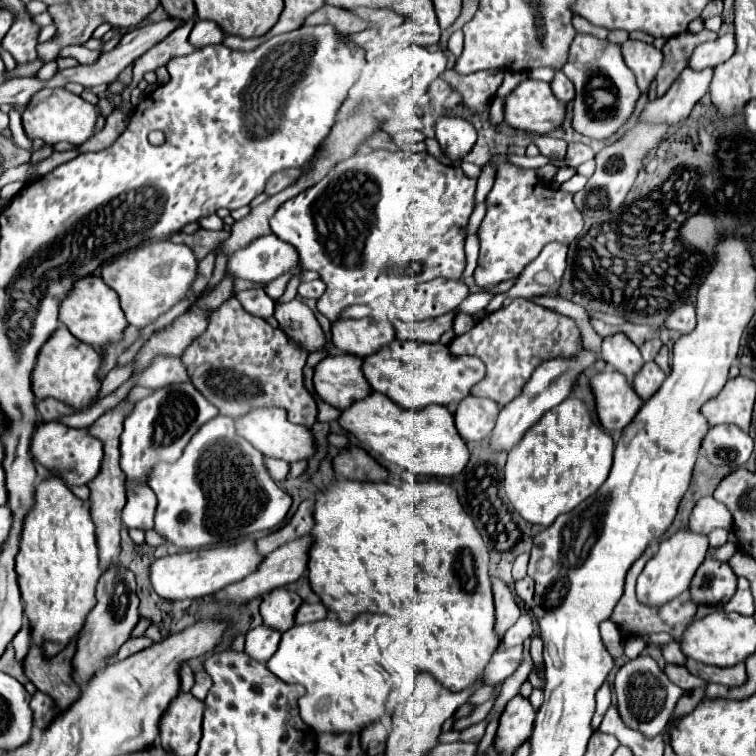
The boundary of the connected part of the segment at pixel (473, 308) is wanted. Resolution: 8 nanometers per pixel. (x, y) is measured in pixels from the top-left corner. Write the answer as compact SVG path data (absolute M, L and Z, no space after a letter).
M477 292L477 294L469 294L467 298L465 298L465 302L459 306L463 312L467 312L467 314L475 314L475 312L481 312L481 310L485 310L487 308L487 304L493 300L493 296L495 294L491 294L491 292Z

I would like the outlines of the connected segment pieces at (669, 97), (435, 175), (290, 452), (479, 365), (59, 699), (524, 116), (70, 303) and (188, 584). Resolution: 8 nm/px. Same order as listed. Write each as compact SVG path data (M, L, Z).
M685 68L663 98L647 102L641 114L641 122L667 122L671 126L687 118L693 106L707 94L711 78L713 78L711 68L699 72Z
M373 150L339 162L319 184L305 190L305 194L287 200L271 218L271 230L275 236L297 248L303 268L321 274L327 290L317 300L317 310L323 316L335 322L345 308L364 304L371 308L370 317L380 320L377 305L381 298L391 298L401 288L402 296L413 296L417 284L435 278L461 278L465 270L463 242L475 204L475 188L475 178L465 176L459 166L437 162L427 152L411 154Z
M263 408L263 410L253 410L251 414L235 420L237 434L247 438L261 454L269 458L279 458L285 462L297 462L297 460L309 460L317 452L315 436L309 428L301 424L293 424L287 420L287 412L279 408Z
M415 340L389 342L375 354L363 358L361 370L373 390L389 396L395 404L409 410L421 410L423 406L429 404L447 406L451 402L461 402L463 398L469 396L471 386L475 386L475 382L479 382L485 374L483 362L479 362L479 358L471 358L471 356L455 358L441 342L425 344Z
M75 640L49 660L43 658L43 652L37 646L31 646L23 662L25 676L37 686L39 692L51 696L61 710L67 710L81 694L81 686L73 680L73 654Z
M523 80L507 98L505 98L505 124L515 130L545 134L553 128L559 128L565 116L565 106L555 102L547 82Z
M97 274L79 278L75 282L67 298L63 298L63 302L59 304L59 322L65 324L75 338L89 346L95 346L97 350L101 350L109 342L123 338L123 330L127 328L125 314L119 306L119 296Z
M245 540L233 546L215 546L215 548L201 548L191 552L181 552L173 556L159 558L151 564L151 584L161 598L167 600L183 600L183 598L199 598L209 596L223 590L229 584L243 580L245 576L253 574L263 558L259 556L257 542Z

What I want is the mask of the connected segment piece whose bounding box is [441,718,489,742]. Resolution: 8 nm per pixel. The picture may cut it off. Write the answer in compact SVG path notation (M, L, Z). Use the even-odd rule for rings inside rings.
M489 718L461 730L461 732L457 732L457 730L445 732L445 734L441 734L441 742L479 742L483 738L483 734L485 734L487 724L489 724Z

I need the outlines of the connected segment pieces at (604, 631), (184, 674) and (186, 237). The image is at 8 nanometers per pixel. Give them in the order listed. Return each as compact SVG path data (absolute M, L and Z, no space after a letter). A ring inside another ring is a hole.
M605 620L605 622L601 624L601 638L603 638L603 642L605 642L605 646L607 646L607 650L609 650L609 654L611 654L613 658L625 658L621 632L619 632L619 628L615 628L615 626L611 624L611 620Z
M183 664L181 666L181 692L189 692L193 688L193 682L195 682L193 670L189 668L189 664Z
M197 230L195 234L185 234L185 232L177 232L169 238L169 242L175 242L175 244L185 244L193 250L195 258L197 260L203 260L211 250L215 250L225 238L229 238L229 232L227 230Z

